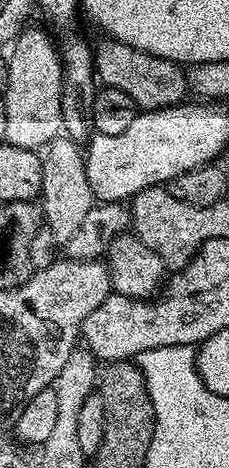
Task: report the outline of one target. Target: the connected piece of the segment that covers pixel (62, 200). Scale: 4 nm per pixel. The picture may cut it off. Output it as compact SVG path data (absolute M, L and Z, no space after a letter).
M64 135L53 138L43 153L43 187L39 198L44 228L58 243L64 243L83 227L95 209L91 183L87 183L87 167L82 146Z

